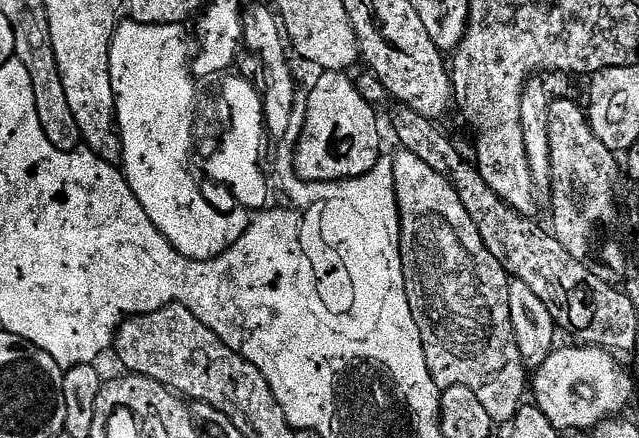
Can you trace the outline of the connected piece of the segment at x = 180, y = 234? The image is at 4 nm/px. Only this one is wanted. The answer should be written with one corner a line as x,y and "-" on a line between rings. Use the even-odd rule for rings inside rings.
131,18
124,19
115,29
115,36
111,39
111,81
115,95
115,115
119,126
119,136
123,139
122,167
125,169
127,185
141,202
145,214
161,230
164,238
173,245
178,252
185,254
190,260
213,260
223,252
229,250
238,239
241,239
253,220
257,218
262,204
255,204
248,212
240,206
232,206
228,212
222,212
215,201
215,195
221,192
219,185
206,172
191,172
189,154
191,154
191,92
155,92
155,68
147,68
147,60
155,64
155,49
165,37
165,28
161,25
143,25

